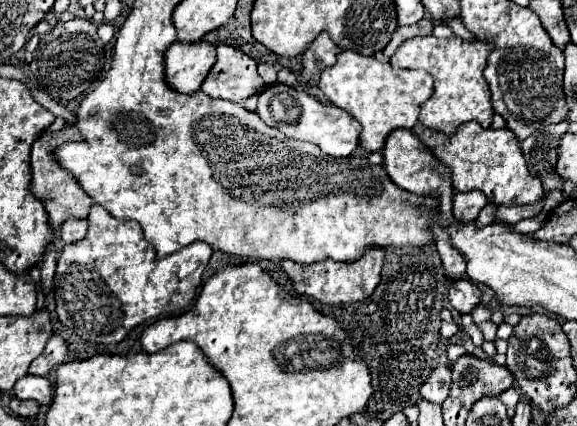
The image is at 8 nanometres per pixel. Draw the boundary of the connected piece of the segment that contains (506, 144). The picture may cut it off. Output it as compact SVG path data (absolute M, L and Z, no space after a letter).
M420 122L412 128L412 132L434 152L434 156L446 164L452 170L452 184L454 190L458 192L470 192L470 190L480 190L488 196L490 202L502 204L502 206L518 206L518 204L536 204L542 198L542 182L538 178L532 178L528 168L526 168L526 160L522 156L520 150L520 142L518 138L514 138L514 132L510 128L502 128L502 130L492 130L492 128L482 128L476 122L468 122L462 124L458 128L456 134L442 134L442 132L434 132L426 126L422 126Z

